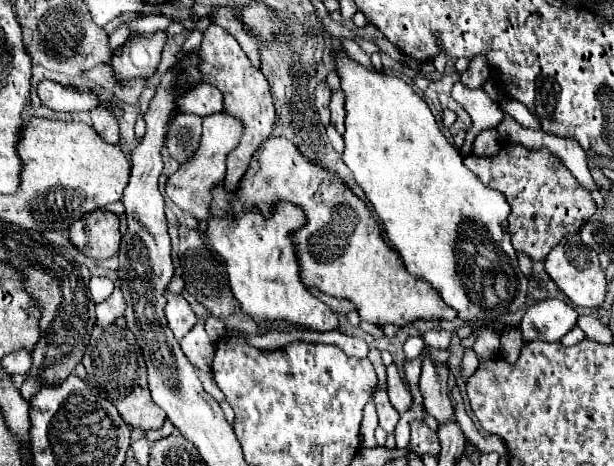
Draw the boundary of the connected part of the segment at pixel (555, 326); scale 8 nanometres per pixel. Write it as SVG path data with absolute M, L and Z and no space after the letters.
M546 298L528 306L526 314L520 320L520 330L524 340L542 340L558 342L566 336L576 324L578 312L558 298Z

